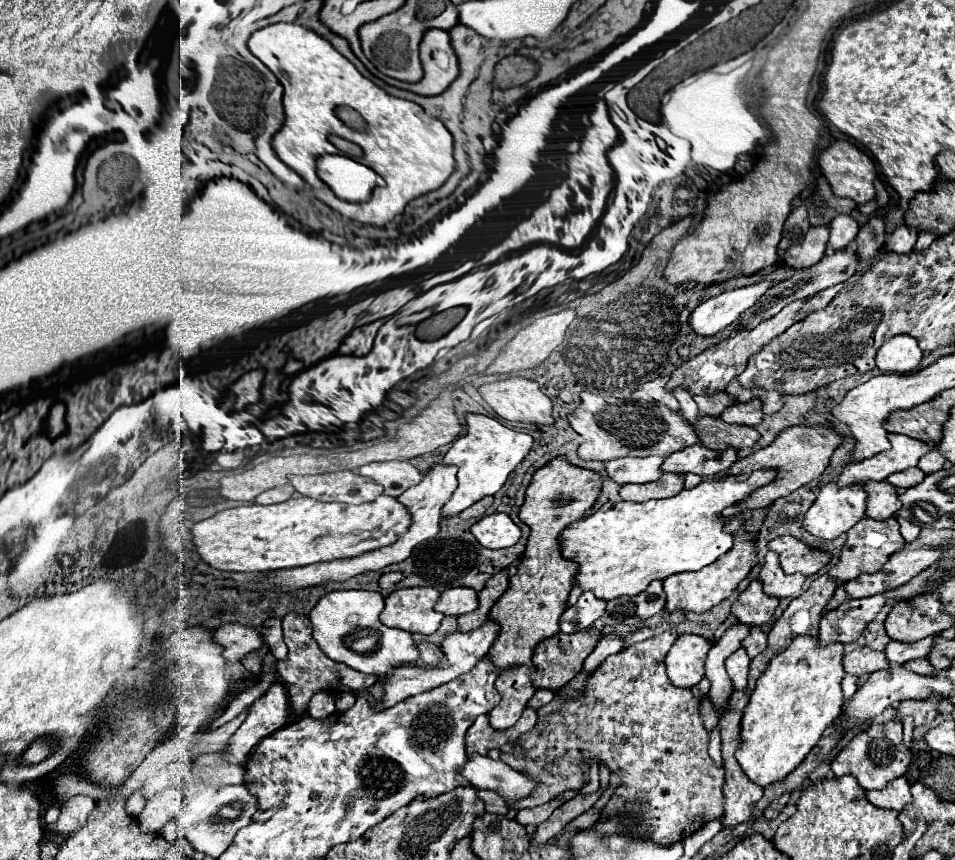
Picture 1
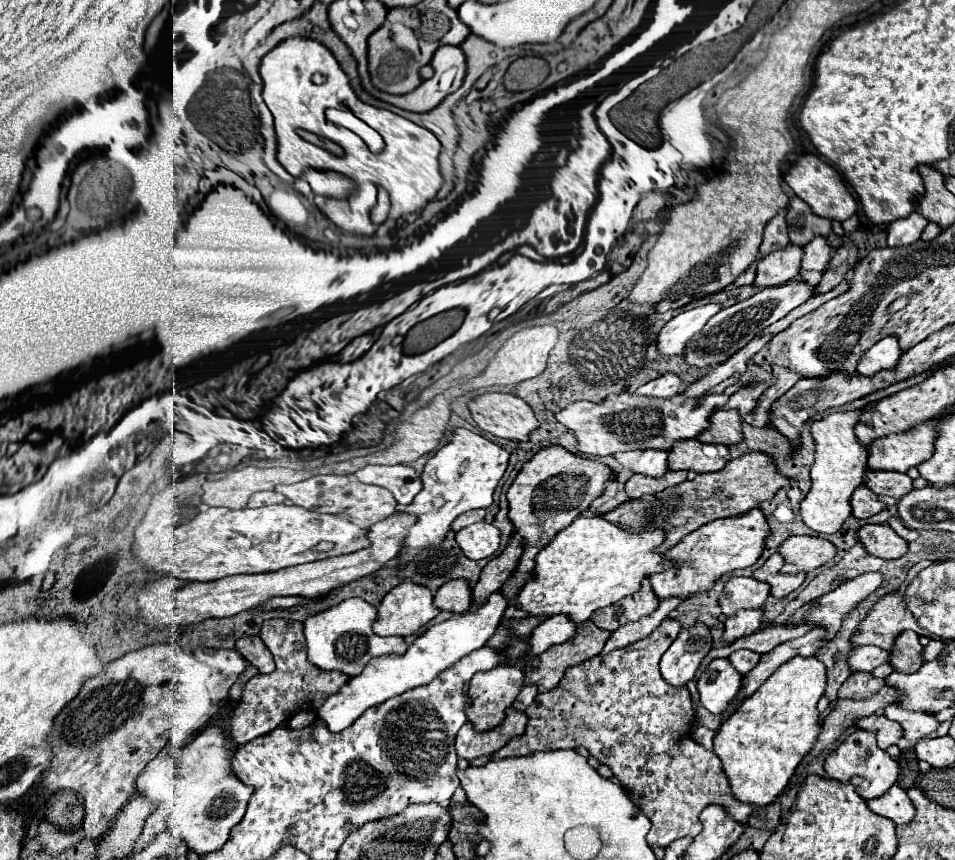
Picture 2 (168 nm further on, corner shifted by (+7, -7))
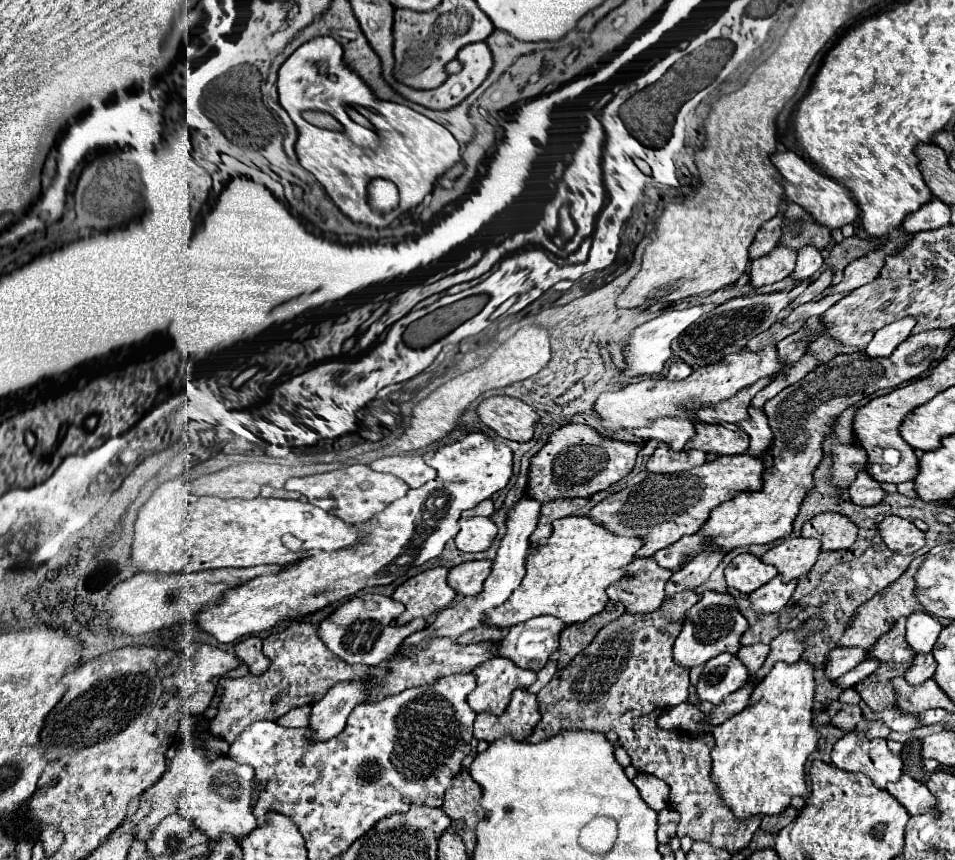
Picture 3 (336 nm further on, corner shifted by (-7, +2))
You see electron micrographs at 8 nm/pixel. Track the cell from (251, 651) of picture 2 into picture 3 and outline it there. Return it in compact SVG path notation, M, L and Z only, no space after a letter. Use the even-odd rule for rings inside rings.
M248 637L236 643L236 657L248 665L252 675L262 675L268 669L268 659L262 653L262 639Z

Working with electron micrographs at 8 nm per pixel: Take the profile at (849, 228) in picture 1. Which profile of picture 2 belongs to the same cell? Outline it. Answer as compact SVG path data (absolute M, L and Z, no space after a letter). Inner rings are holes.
M826 236L814 238L814 242L808 242L804 246L804 262L802 270L826 270L832 258L832 246Z

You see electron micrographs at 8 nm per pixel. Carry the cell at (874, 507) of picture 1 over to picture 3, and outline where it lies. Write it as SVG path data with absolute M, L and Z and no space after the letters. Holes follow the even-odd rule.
M866 469L858 471L856 479L850 485L850 499L856 505L864 505L864 507L878 505L884 499L884 495L886 493L882 491L880 483L878 481L872 481L872 477L868 477L868 471Z

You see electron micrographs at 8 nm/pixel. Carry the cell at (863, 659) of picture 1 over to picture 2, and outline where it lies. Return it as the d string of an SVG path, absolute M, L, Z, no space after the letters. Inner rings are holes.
M854 672L838 690L838 698L852 698L852 700L862 700L872 694L876 694L884 686L882 680L874 678L872 674L866 672Z

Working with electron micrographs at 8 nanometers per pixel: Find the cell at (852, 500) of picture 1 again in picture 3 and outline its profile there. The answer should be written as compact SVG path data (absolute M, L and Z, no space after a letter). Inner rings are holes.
M858 443L850 445L834 445L834 467L830 475L830 483L840 487L840 485L850 485L852 477L864 467L864 449Z

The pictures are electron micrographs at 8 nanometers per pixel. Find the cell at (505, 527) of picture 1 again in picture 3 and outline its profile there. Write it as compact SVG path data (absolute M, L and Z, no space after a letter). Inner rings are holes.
M462 517L458 525L460 531L454 539L456 547L468 553L478 553L488 549L498 531L490 517Z

